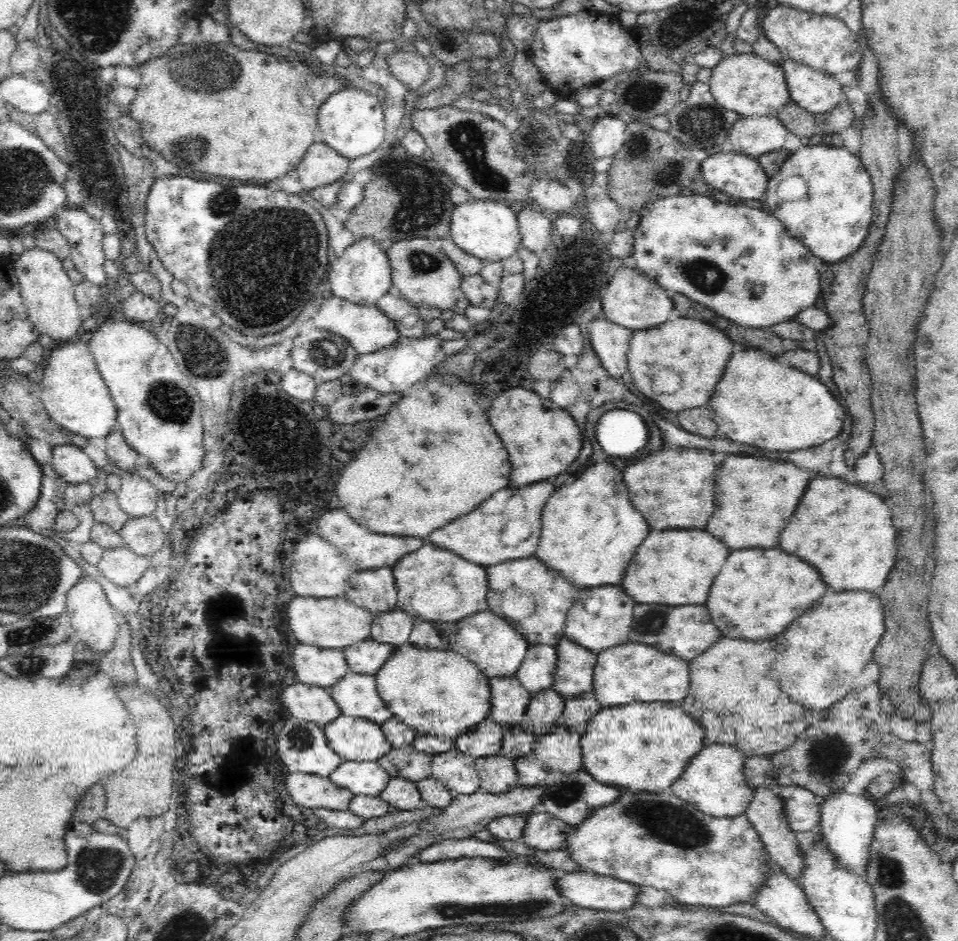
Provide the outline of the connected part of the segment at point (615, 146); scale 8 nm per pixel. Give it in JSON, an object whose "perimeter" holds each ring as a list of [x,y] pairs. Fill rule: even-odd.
{"perimeter":[[[607,114],[591,125],[587,142],[595,158],[614,157],[624,147],[626,122]]]}

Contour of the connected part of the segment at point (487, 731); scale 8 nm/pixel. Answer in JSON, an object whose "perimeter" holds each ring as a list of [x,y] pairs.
{"perimeter":[[[484,719],[468,733],[453,740],[453,748],[473,757],[490,756],[501,752],[504,726],[492,719]]]}

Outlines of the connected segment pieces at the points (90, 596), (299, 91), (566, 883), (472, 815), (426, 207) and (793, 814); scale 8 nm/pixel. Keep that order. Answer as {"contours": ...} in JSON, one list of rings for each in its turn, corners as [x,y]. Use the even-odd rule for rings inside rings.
{"contours":[[[[83,574],[81,580],[68,592],[66,614],[72,622],[72,627],[76,629],[77,640],[86,642],[100,657],[103,657],[116,641],[118,622],[115,611],[102,585],[86,574]]],[[[204,40],[201,43],[176,44],[166,53],[145,62],[139,71],[141,84],[136,88],[130,116],[138,122],[148,150],[158,152],[171,164],[187,171],[198,170],[232,180],[256,180],[256,184],[286,176],[296,168],[310,146],[315,144],[320,105],[340,90],[355,88],[354,83],[345,77],[322,74],[298,58],[290,60],[261,51],[242,50],[231,42],[210,43]]],[[[593,871],[587,873],[565,872],[557,882],[558,888],[566,901],[571,901],[578,907],[598,909],[599,911],[625,911],[639,902],[640,887],[632,883],[622,882],[612,877],[602,877]]],[[[518,784],[510,788],[508,792],[498,792],[498,794],[484,792],[480,789],[470,794],[456,795],[452,802],[445,806],[435,818],[419,822],[419,831],[414,838],[410,838],[404,844],[396,845],[385,852],[385,856],[388,858],[387,871],[392,871],[396,866],[406,865],[406,862],[412,858],[412,854],[442,840],[442,836],[447,830],[468,826],[471,832],[476,833],[478,830],[486,829],[488,824],[498,817],[531,813],[535,806],[541,803],[541,796],[545,788],[546,785],[524,786]]],[[[402,156],[402,158],[398,158],[398,164],[374,164],[374,178],[372,178],[372,182],[363,186],[364,198],[360,204],[356,204],[349,211],[348,218],[344,222],[344,229],[352,232],[354,243],[363,238],[372,239],[378,244],[385,240],[394,243],[414,237],[427,236],[428,239],[431,239],[430,236],[436,236],[436,234],[428,234],[428,232],[430,230],[438,232],[436,224],[440,224],[440,228],[442,228],[442,214],[448,214],[448,218],[450,218],[450,212],[454,210],[455,206],[449,199],[449,190],[454,185],[454,180],[446,175],[438,163],[429,162],[422,157]]],[[[800,787],[781,788],[785,818],[794,832],[810,832],[821,821],[816,795]]]]}

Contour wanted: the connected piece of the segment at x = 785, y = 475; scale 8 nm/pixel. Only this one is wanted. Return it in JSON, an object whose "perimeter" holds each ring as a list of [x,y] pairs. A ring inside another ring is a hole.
{"perimeter":[[[726,456],[716,472],[716,502],[714,514],[706,530],[718,536],[726,546],[738,550],[744,546],[772,548],[778,542],[782,526],[798,504],[798,496],[804,494],[810,476],[788,462],[754,458],[754,456]]]}

